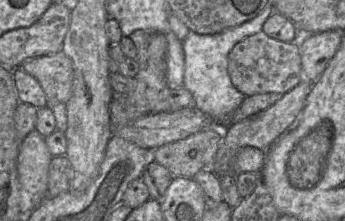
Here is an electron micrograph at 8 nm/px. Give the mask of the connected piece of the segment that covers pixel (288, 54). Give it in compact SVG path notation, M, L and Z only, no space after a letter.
M260 31L238 42L228 55L228 73L232 84L245 97L262 93L286 94L302 80L298 42L283 42Z

